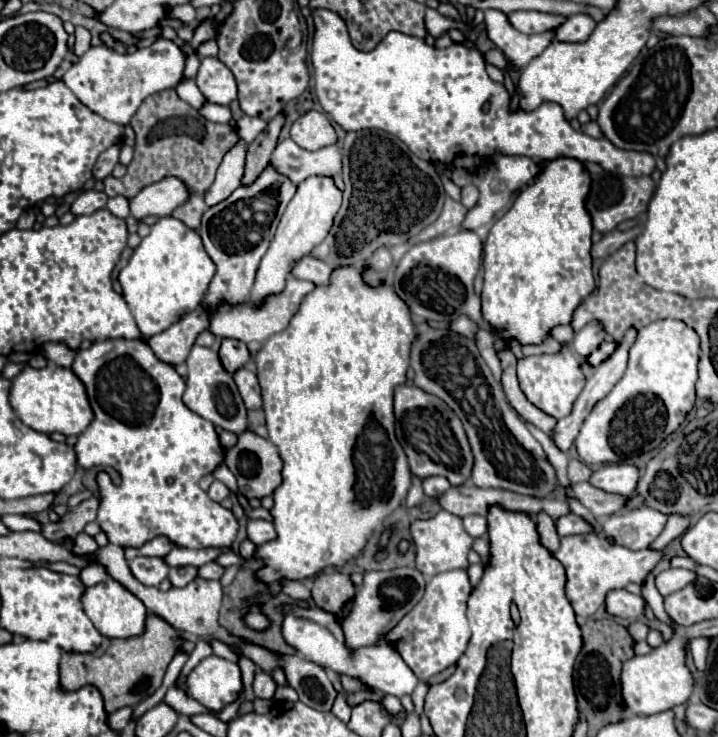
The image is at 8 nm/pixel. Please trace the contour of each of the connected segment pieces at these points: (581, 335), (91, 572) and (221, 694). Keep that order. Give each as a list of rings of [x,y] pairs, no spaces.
[[[590,322],[588,326],[584,326],[584,330],[580,330],[574,340],[572,340],[572,346],[574,350],[580,354],[580,364],[586,364],[588,360],[588,354],[592,354],[592,350],[596,346],[600,346],[602,342],[606,340],[606,332],[604,328],[598,324],[598,322]]]
[[[90,562],[86,568],[82,568],[80,580],[84,582],[84,586],[94,586],[94,584],[100,584],[100,582],[108,580],[108,574],[98,562]]]
[[[208,656],[204,658],[186,678],[186,690],[190,692],[192,698],[196,698],[202,706],[206,706],[208,710],[222,710],[226,704],[232,704],[238,700],[240,692],[242,692],[242,678],[240,678],[240,668],[234,662],[228,662],[224,658],[218,656]]]

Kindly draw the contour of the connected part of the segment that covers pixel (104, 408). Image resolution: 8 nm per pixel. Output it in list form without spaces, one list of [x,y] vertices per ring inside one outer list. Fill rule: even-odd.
[[[102,340],[92,344],[88,350],[76,352],[72,372],[84,384],[94,412],[94,420],[78,434],[78,442],[74,444],[76,464],[84,470],[92,466],[112,466],[122,476],[122,482],[114,492],[98,492],[100,510],[96,520],[108,540],[122,548],[140,548],[156,536],[166,536],[180,548],[228,548],[236,538],[238,522],[230,510],[210,500],[198,486],[202,476],[220,466],[224,460],[224,448],[218,442],[212,422],[184,406],[182,394],[186,386],[174,366],[158,360],[152,348],[142,340]],[[168,478],[174,482],[168,484]]]

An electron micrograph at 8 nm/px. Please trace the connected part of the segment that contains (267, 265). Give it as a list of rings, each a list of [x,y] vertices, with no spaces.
[[[312,176],[298,184],[298,192],[290,200],[290,204],[276,228],[276,236],[272,238],[270,248],[264,254],[264,258],[256,270],[256,280],[254,280],[248,304],[262,306],[266,296],[280,294],[284,290],[286,280],[292,272],[292,266],[296,266],[296,262],[300,262],[300,258],[308,256],[310,250],[326,238],[340,204],[342,204],[342,192],[334,186],[332,178]]]

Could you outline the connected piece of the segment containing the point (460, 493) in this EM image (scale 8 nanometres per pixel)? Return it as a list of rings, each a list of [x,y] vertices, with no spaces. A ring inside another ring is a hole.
[[[464,484],[464,486],[458,486],[458,488],[450,488],[444,496],[438,498],[438,502],[442,504],[444,510],[464,518],[464,516],[470,516],[470,514],[480,514],[480,516],[486,516],[488,514],[488,508],[490,506],[500,506],[508,512],[524,512],[528,516],[536,516],[538,512],[546,512],[554,522],[556,518],[562,518],[564,514],[570,514],[570,506],[566,500],[560,500],[560,498],[524,498],[524,494],[512,494],[508,490],[496,490],[496,488],[478,488],[478,486],[472,486],[472,484]]]

